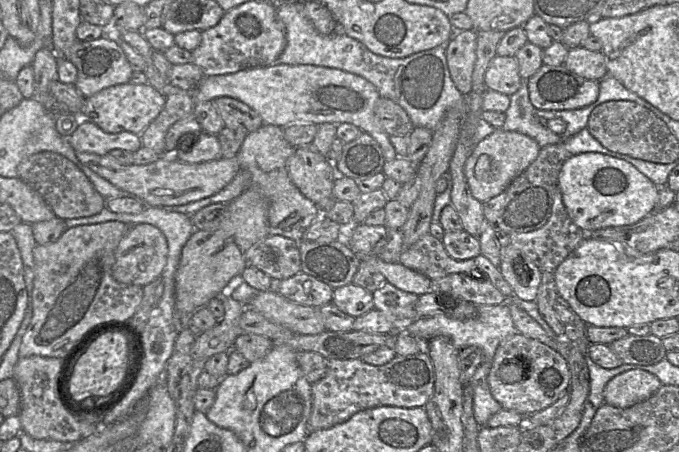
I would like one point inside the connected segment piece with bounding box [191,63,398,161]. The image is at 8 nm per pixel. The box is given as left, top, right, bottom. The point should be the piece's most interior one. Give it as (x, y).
(282, 94)

